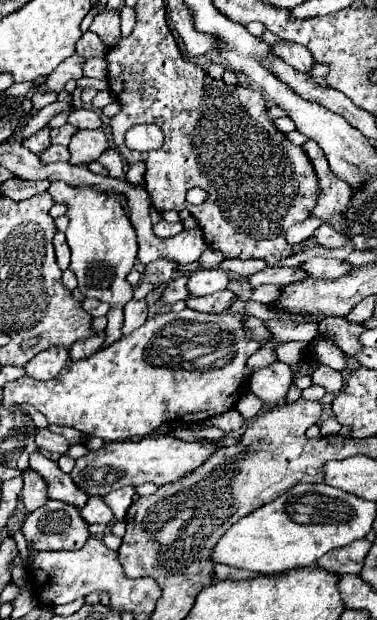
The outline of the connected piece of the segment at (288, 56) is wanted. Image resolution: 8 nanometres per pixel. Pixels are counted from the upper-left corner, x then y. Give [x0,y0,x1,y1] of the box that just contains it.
[273,42,315,74]

